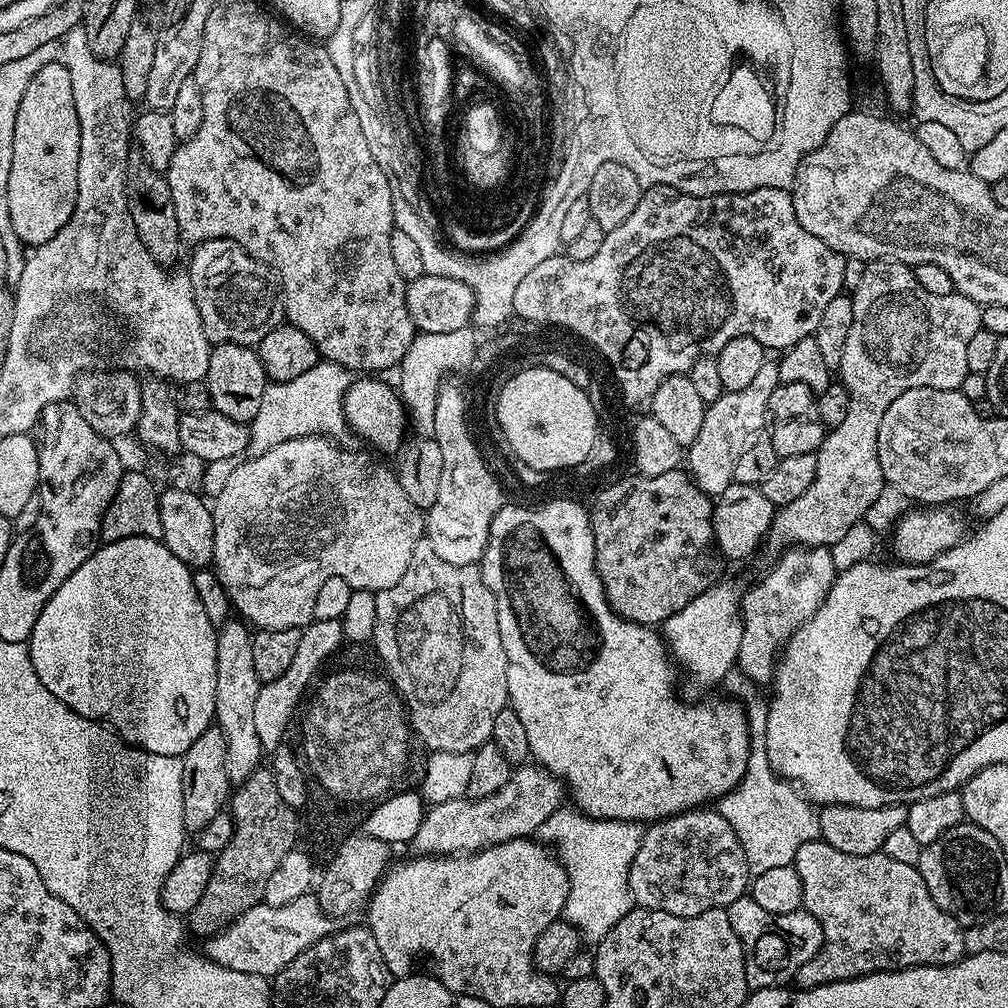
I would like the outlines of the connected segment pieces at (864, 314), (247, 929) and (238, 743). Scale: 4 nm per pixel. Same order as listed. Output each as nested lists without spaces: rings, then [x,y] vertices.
[[[873,260],[867,265],[867,282],[861,285],[862,292],[866,296],[866,302],[858,306],[858,315],[853,319],[852,331],[848,333],[848,337],[843,340],[840,352],[840,376],[839,383],[844,385],[848,391],[848,409],[842,418],[842,422],[835,425],[825,435],[824,440],[820,444],[820,448],[815,452],[816,473],[814,474],[814,482],[810,482],[810,486],[806,486],[804,494],[798,494],[798,498],[794,498],[794,502],[783,505],[777,511],[776,516],[772,519],[772,528],[768,531],[766,537],[766,548],[775,554],[783,553],[785,550],[791,549],[793,546],[807,546],[809,548],[823,548],[831,546],[838,542],[838,538],[842,538],[842,534],[846,534],[846,530],[850,530],[850,526],[861,523],[867,517],[870,505],[873,504],[874,498],[878,498],[878,494],[882,494],[884,489],[884,475],[882,474],[882,466],[878,462],[878,430],[882,426],[882,414],[886,414],[886,410],[890,410],[890,402],[894,402],[894,398],[898,398],[902,394],[906,394],[906,390],[914,390],[915,388],[933,388],[934,390],[950,390],[951,392],[959,389],[961,382],[968,377],[968,367],[966,366],[966,350],[969,349],[970,338],[974,338],[974,334],[978,334],[980,326],[980,310],[981,305],[975,304],[969,296],[961,296],[959,292],[953,291],[950,294],[930,294],[925,288],[919,287],[914,279],[914,272],[909,265],[900,263],[899,260]]]
[[[315,895],[294,898],[286,906],[270,906],[259,902],[251,909],[233,920],[223,932],[217,932],[203,941],[203,955],[215,964],[226,966],[230,970],[242,970],[246,974],[258,974],[275,977],[287,964],[294,962],[314,942],[334,931],[333,917],[324,911],[316,901]]]
[[[239,619],[225,621],[216,638],[216,724],[227,740],[227,776],[234,786],[248,779],[259,767],[263,748],[254,730],[254,705],[261,690],[253,668],[253,650],[249,627]]]

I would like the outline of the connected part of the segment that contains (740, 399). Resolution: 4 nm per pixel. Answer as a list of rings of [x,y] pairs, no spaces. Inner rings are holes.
[[[756,377],[737,392],[725,391],[713,404],[705,407],[704,416],[698,420],[692,445],[686,449],[686,468],[698,487],[713,498],[719,497],[726,486],[734,483],[732,475],[738,458],[757,439],[756,431],[764,424],[768,402],[771,398],[773,401],[778,390],[777,384],[764,381]]]

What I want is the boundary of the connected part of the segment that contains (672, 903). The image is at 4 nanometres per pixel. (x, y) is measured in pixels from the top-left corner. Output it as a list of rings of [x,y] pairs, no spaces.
[[[710,808],[693,809],[651,823],[641,837],[639,850],[628,871],[629,891],[639,907],[662,910],[679,917],[694,917],[706,910],[725,909],[745,895],[749,886],[750,869],[736,831],[726,817],[719,811],[710,811]]]

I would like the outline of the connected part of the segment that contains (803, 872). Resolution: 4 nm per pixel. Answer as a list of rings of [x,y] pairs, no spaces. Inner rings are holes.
[[[822,839],[807,840],[796,855],[794,866],[802,878],[803,911],[809,912],[824,931],[824,944],[810,962],[796,971],[797,989],[817,988],[843,980],[856,980],[871,972],[901,972],[903,968],[941,968],[964,959],[964,928],[926,890],[915,864],[894,862],[881,850],[874,854],[842,854]]]

